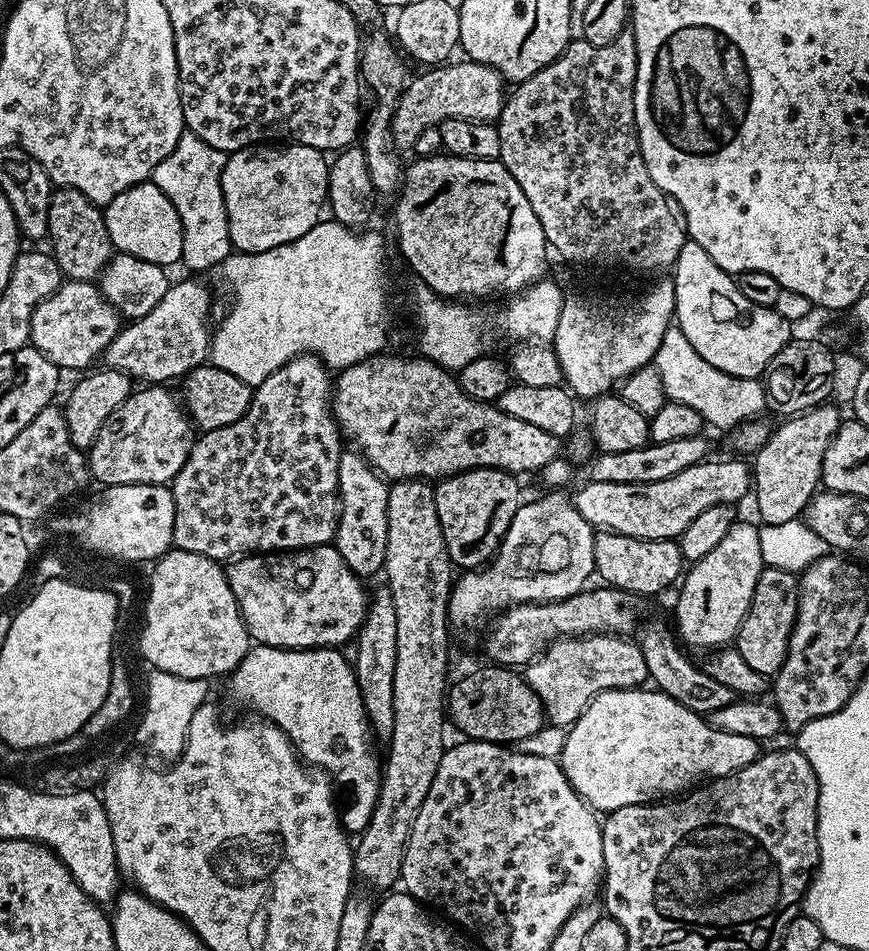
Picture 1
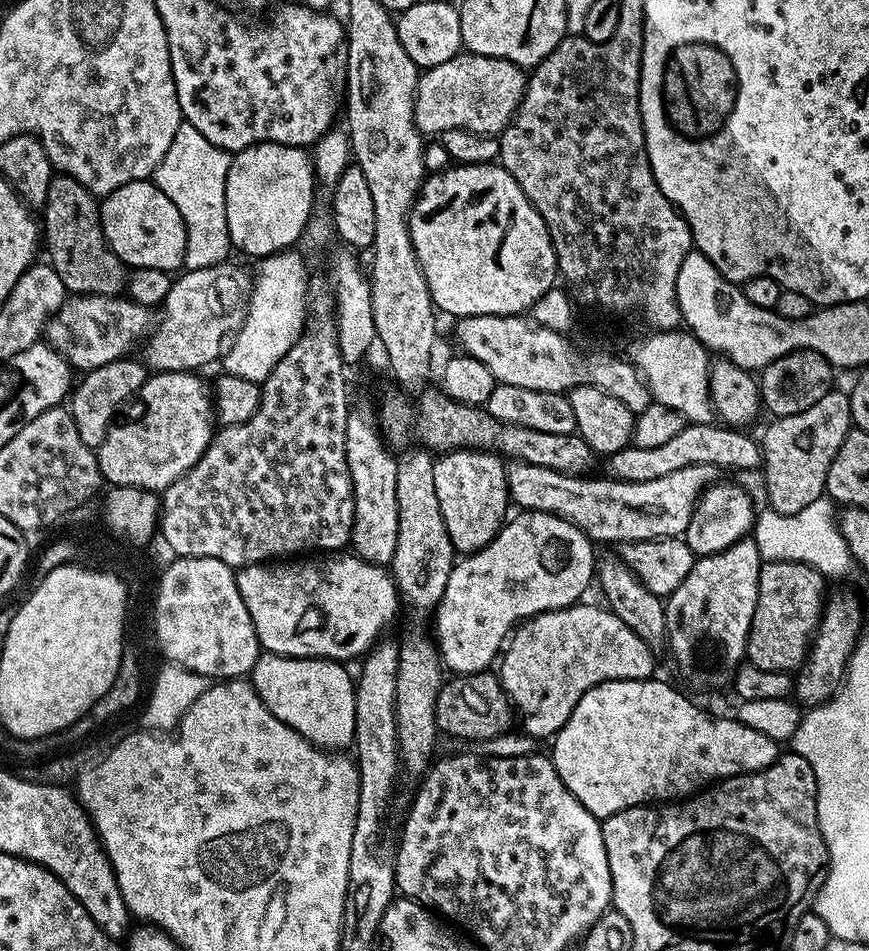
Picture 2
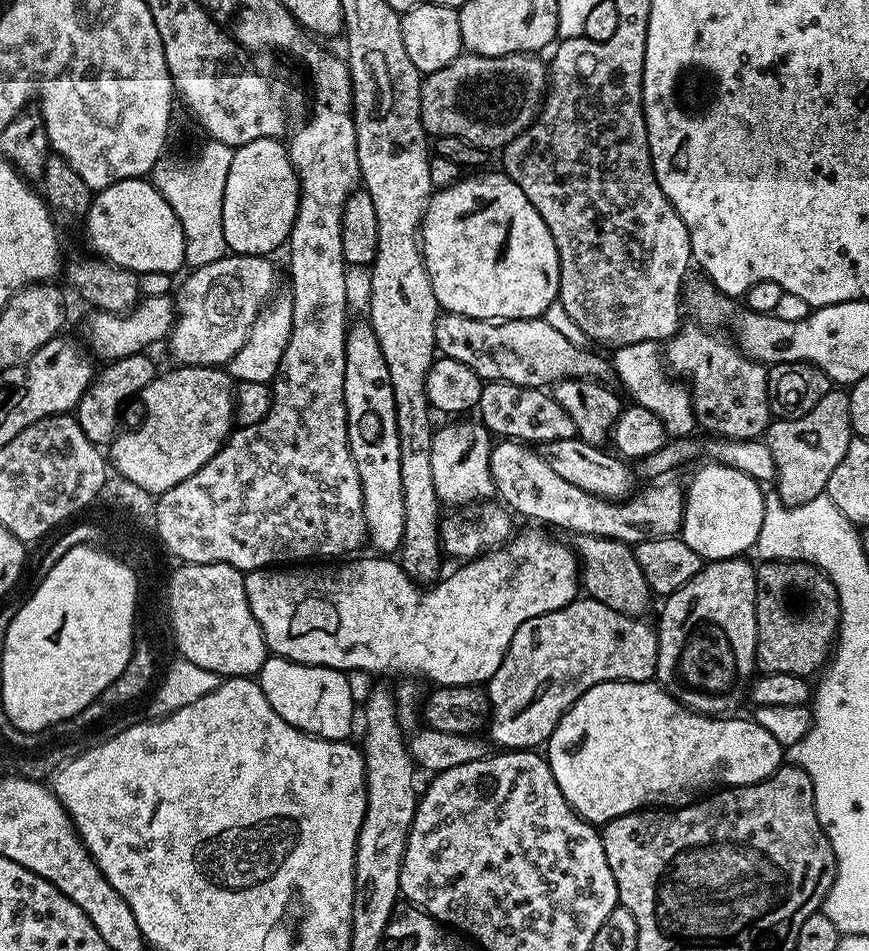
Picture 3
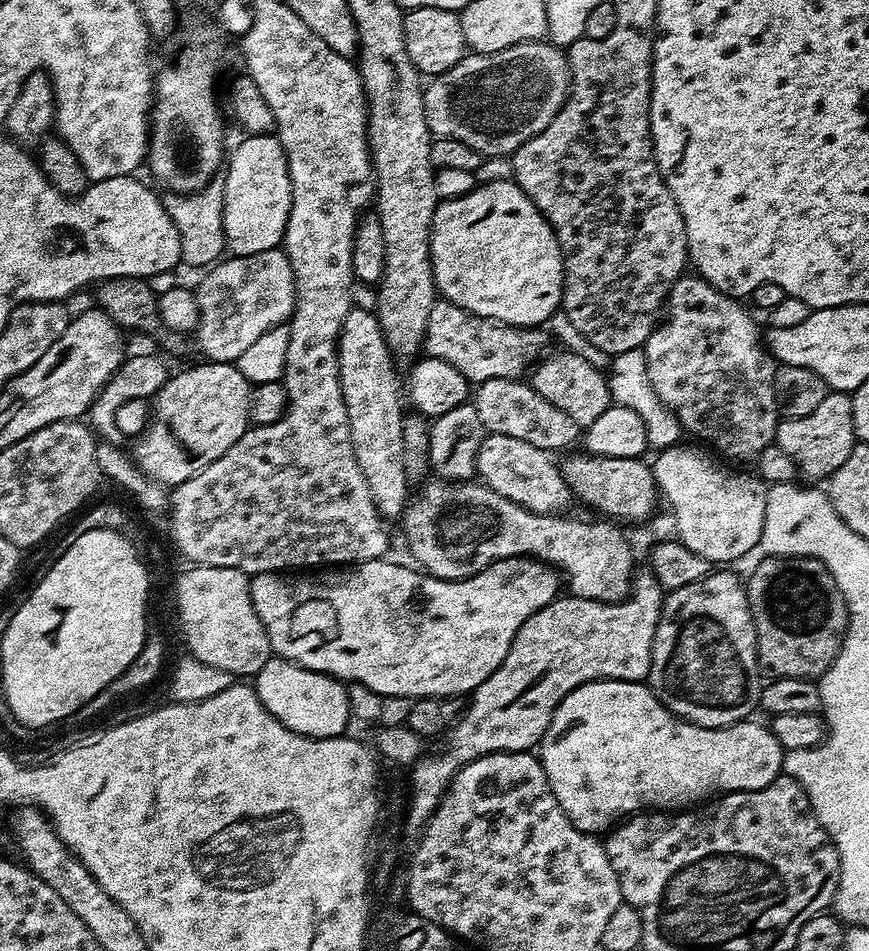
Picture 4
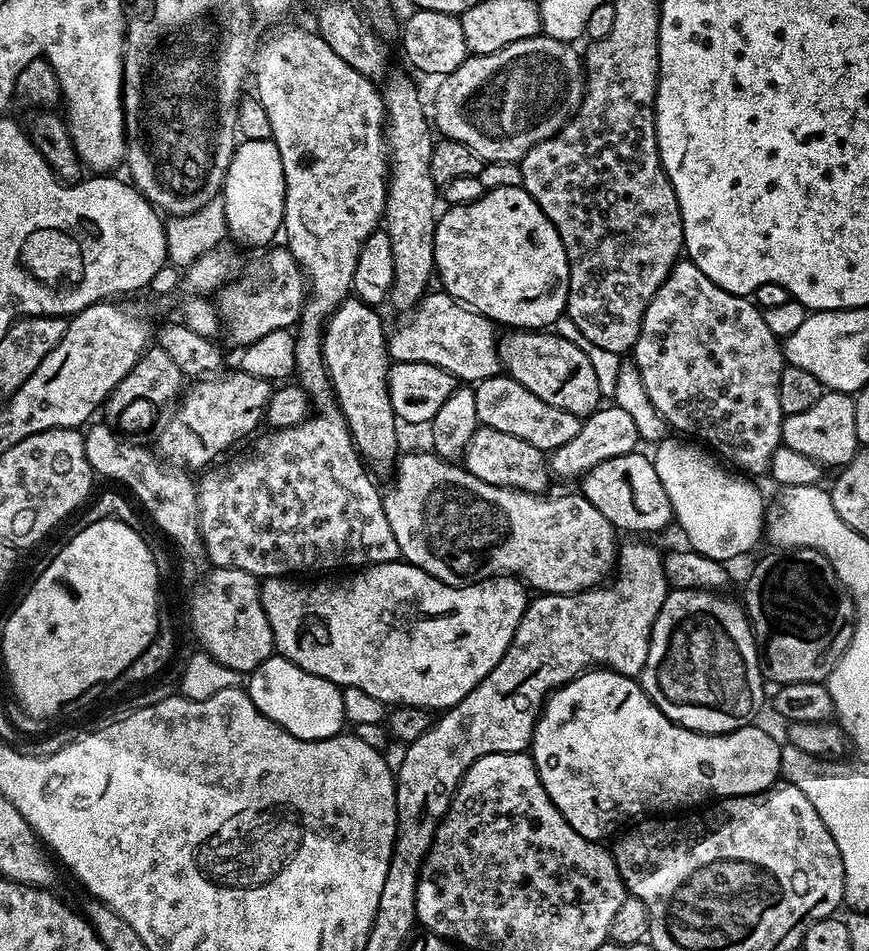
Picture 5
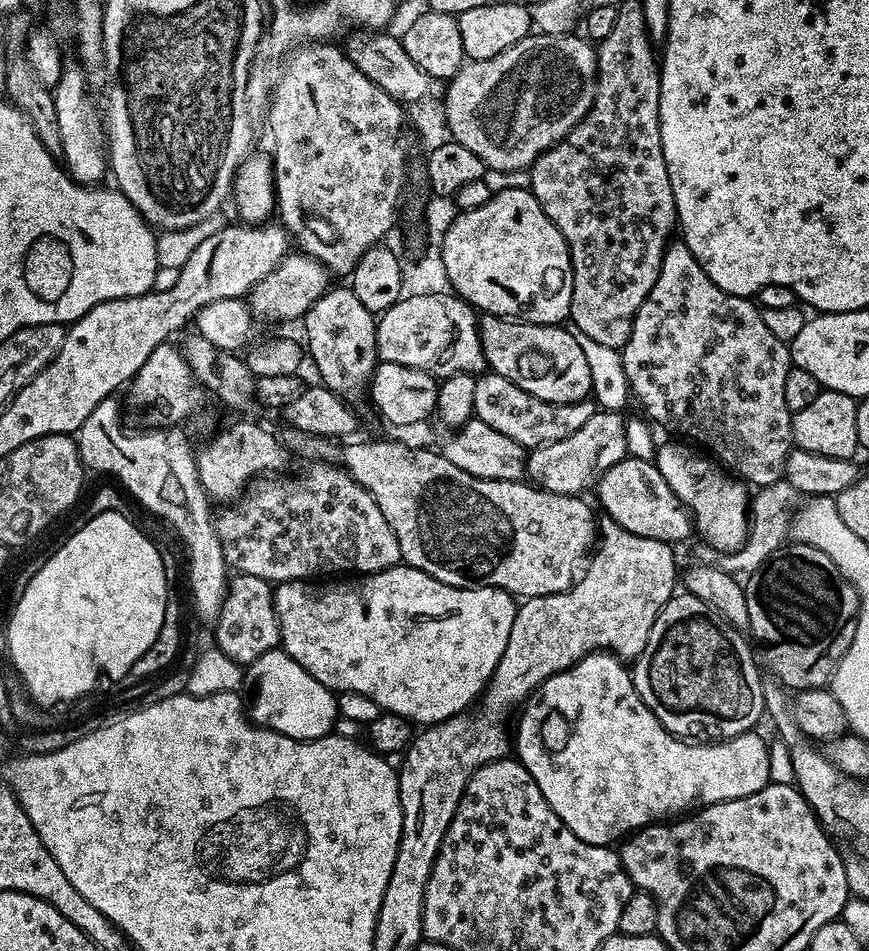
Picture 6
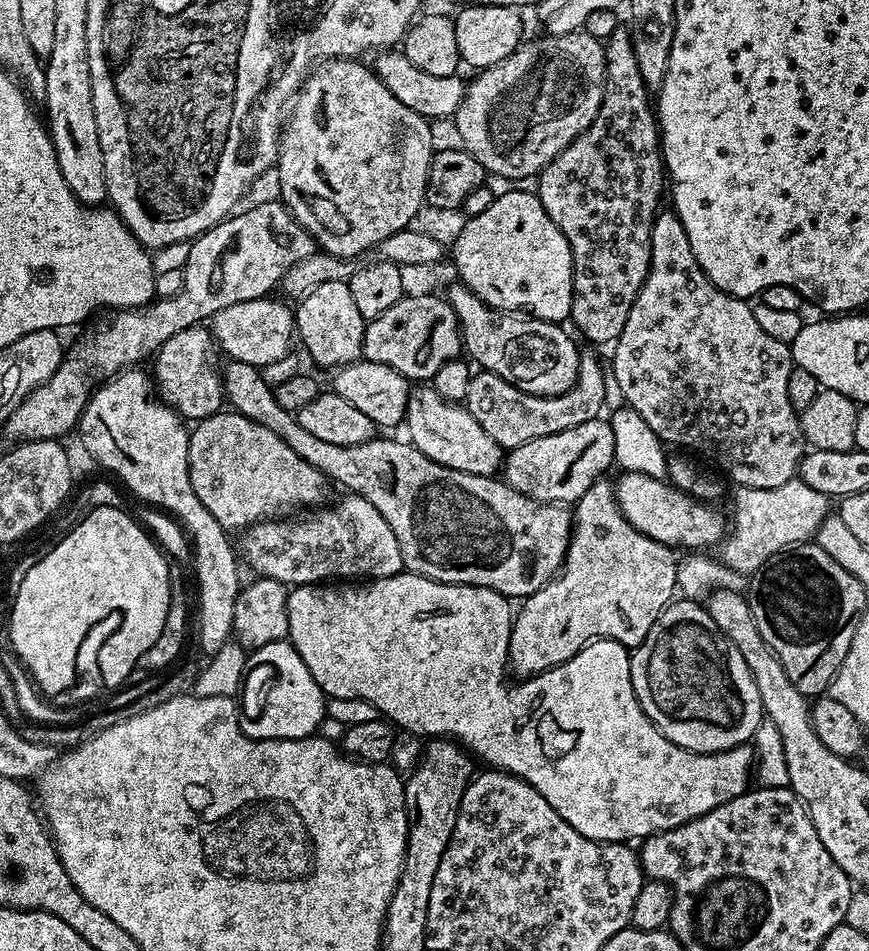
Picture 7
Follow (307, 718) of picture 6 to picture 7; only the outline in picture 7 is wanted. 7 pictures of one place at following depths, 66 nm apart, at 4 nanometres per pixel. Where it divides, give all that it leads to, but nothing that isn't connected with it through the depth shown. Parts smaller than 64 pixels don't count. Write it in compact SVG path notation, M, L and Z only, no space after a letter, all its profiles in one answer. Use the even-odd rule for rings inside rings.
M287 639L270 642L266 646L255 649L249 655L244 671L242 691L238 696L240 709L240 725L250 738L255 740L301 740L307 736L317 735L321 722L326 715L326 697L324 691L314 682L310 670L306 670L306 662L294 650Z

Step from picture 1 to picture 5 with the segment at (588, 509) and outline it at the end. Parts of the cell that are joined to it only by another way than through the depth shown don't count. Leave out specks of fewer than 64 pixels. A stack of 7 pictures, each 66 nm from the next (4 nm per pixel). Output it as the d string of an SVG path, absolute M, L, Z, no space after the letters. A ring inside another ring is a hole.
M477 427L474 438L470 438L464 451L462 467L474 474L474 478L482 478L482 482L490 482L494 486L537 494L549 491L550 472L546 467L545 453L530 446L530 442L522 442L522 438L514 438L514 434L502 434L502 430Z

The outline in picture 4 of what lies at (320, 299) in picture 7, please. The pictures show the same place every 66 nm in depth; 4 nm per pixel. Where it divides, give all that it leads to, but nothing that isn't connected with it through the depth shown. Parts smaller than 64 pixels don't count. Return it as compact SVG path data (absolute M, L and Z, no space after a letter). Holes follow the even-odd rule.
M353 306L349 310L342 322L336 353L342 398L346 402L352 445L362 478L366 478L366 486L370 486L370 498L374 498L374 506L385 521L399 521L410 498L410 474L404 465L402 442L406 408L402 403L402 380L396 377L397 361L388 349L375 311L368 309L367 312L360 306Z

